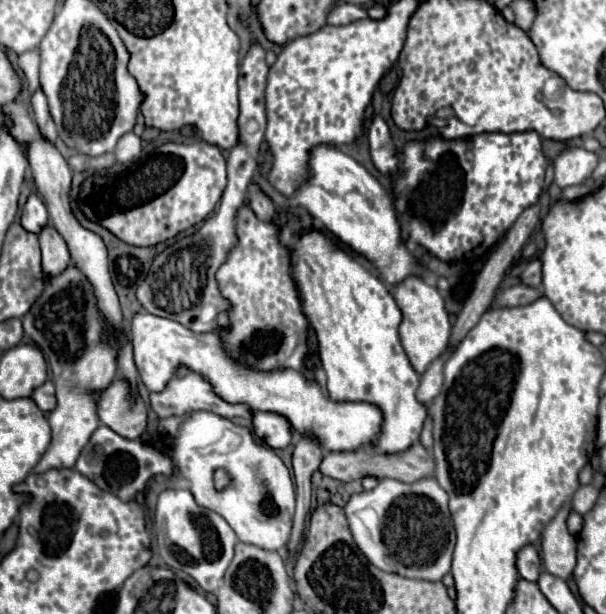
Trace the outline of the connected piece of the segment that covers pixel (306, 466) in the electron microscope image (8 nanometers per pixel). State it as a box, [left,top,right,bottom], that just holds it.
[289,434,325,550]

